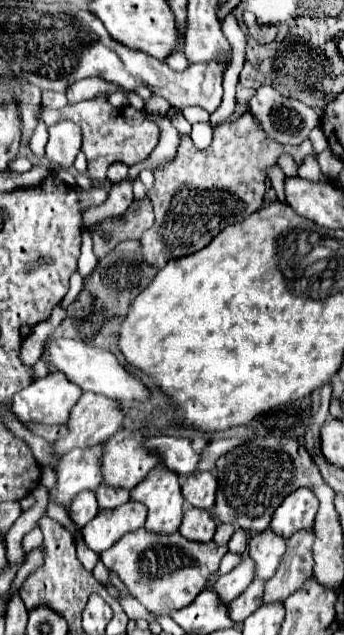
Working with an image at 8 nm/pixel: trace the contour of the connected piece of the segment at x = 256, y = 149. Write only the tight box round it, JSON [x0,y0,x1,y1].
[141,112,313,268]

